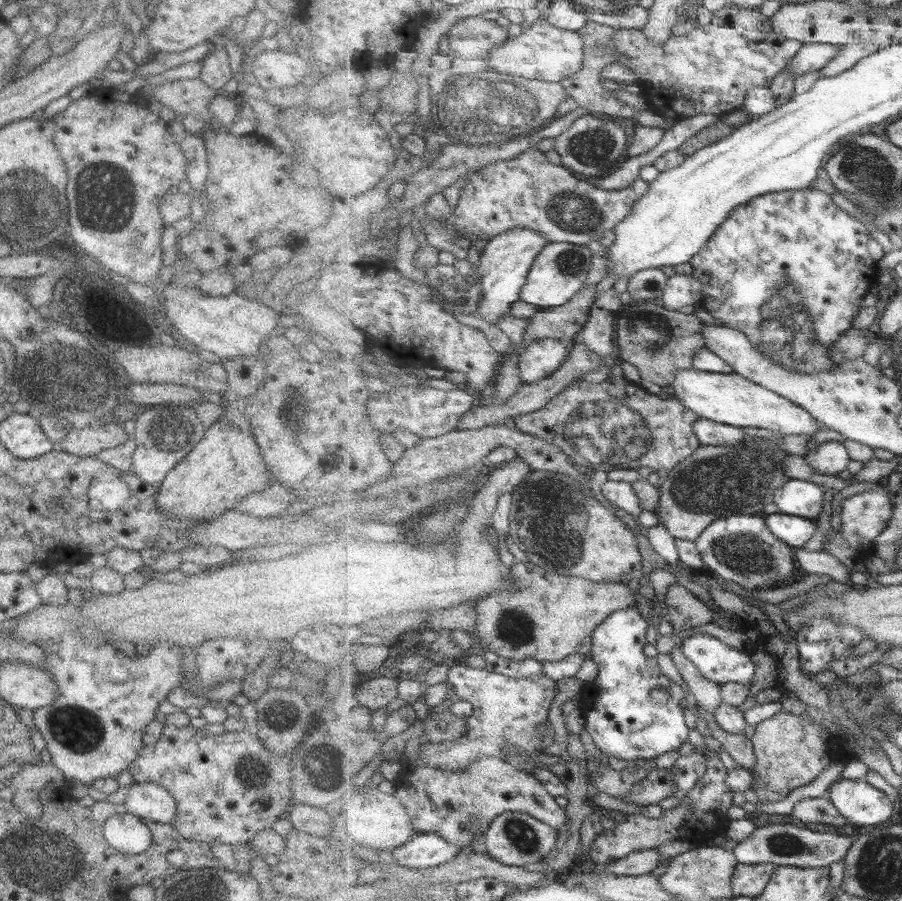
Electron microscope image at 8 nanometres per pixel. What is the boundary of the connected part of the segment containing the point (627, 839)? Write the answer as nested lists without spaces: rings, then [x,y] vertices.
[[[704,750],[707,771],[697,781],[692,791],[688,792],[681,806],[673,810],[663,810],[659,818],[649,818],[645,815],[623,813],[621,811],[608,811],[612,819],[616,819],[616,830],[604,830],[598,837],[592,839],[591,854],[594,864],[606,865],[630,856],[630,854],[660,848],[666,842],[673,840],[690,840],[696,845],[706,845],[710,834],[722,836],[729,830],[731,818],[728,811],[734,807],[736,792],[728,784],[730,771],[720,758],[720,753]]]

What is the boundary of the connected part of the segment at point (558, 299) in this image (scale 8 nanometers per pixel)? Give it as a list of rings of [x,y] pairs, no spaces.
[[[571,243],[548,244],[542,254],[538,255],[527,286],[522,288],[522,300],[538,306],[542,311],[564,307],[587,286],[586,280],[592,272],[592,260],[594,252],[588,246]]]

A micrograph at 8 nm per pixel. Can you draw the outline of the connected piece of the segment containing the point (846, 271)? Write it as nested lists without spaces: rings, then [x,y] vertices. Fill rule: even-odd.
[[[806,189],[802,191],[776,192],[760,196],[752,203],[744,204],[742,209],[732,212],[731,217],[723,224],[703,252],[695,257],[692,262],[694,276],[704,283],[705,308],[714,318],[719,319],[722,324],[741,330],[748,335],[750,342],[760,347],[764,355],[772,357],[776,363],[780,363],[792,371],[802,371],[802,373],[822,373],[826,369],[834,369],[836,360],[832,358],[832,345],[840,341],[848,331],[854,329],[854,319],[860,314],[860,300],[870,292],[875,292],[879,283],[878,261],[870,254],[870,242],[872,242],[872,230],[868,228],[866,221],[858,220],[850,216],[836,204],[836,200],[830,194],[820,190]]]

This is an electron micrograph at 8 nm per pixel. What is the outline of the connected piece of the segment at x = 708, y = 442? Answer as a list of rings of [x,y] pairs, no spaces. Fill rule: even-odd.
[[[700,418],[696,422],[696,433],[706,446],[736,446],[746,440],[744,428],[729,424],[722,424],[707,418]]]

